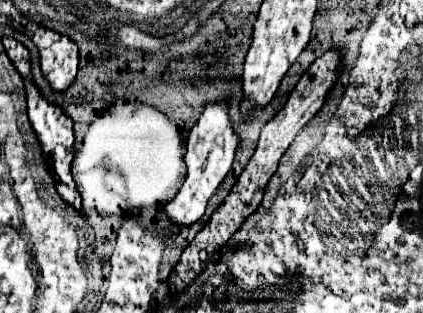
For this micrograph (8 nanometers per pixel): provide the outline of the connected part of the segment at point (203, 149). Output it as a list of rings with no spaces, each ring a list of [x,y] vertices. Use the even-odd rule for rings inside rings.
[[[225,97],[225,103],[215,103],[215,101],[207,103],[203,115],[199,117],[199,121],[193,125],[193,129],[189,133],[187,153],[185,153],[187,177],[185,177],[179,193],[175,195],[175,199],[163,207],[163,213],[167,215],[167,219],[175,225],[189,227],[189,225],[197,223],[203,217],[211,195],[217,191],[217,187],[221,185],[221,181],[225,179],[225,175],[231,169],[235,149],[237,149],[237,137],[231,131],[227,101],[229,99]]]

